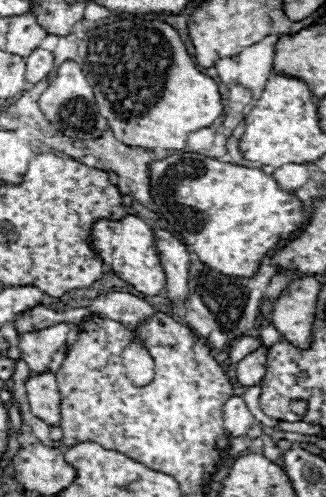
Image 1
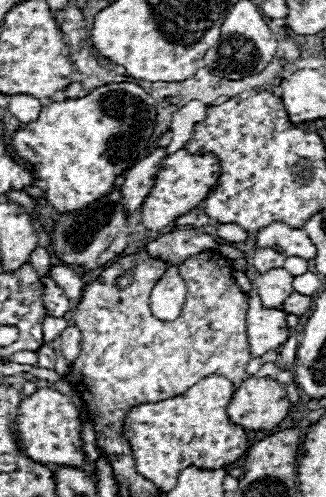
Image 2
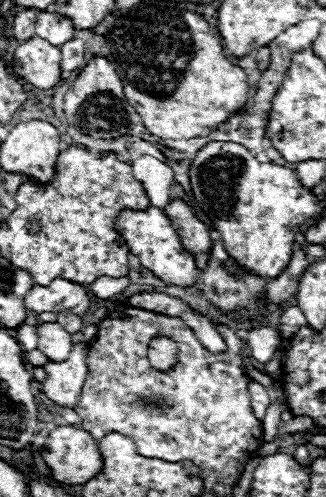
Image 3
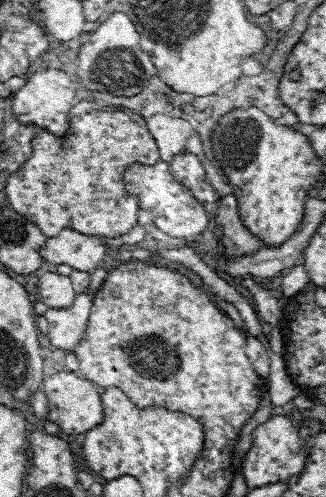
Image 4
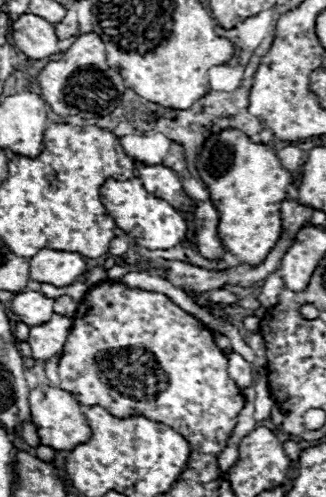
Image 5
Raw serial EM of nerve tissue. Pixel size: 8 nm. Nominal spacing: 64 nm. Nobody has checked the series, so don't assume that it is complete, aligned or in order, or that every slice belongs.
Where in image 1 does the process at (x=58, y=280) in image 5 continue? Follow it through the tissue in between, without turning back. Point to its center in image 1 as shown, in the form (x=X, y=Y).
(x=9, y=306)

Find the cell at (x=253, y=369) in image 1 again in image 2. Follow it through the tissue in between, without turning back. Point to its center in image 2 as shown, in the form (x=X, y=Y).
(x=56, y=302)

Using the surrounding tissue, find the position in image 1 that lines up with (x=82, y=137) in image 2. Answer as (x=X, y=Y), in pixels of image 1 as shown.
(x=228, y=205)

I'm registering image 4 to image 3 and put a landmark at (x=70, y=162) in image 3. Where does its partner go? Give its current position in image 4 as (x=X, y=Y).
(x=85, y=114)

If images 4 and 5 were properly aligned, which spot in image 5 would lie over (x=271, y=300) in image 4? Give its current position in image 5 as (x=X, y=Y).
(x=252, y=312)

